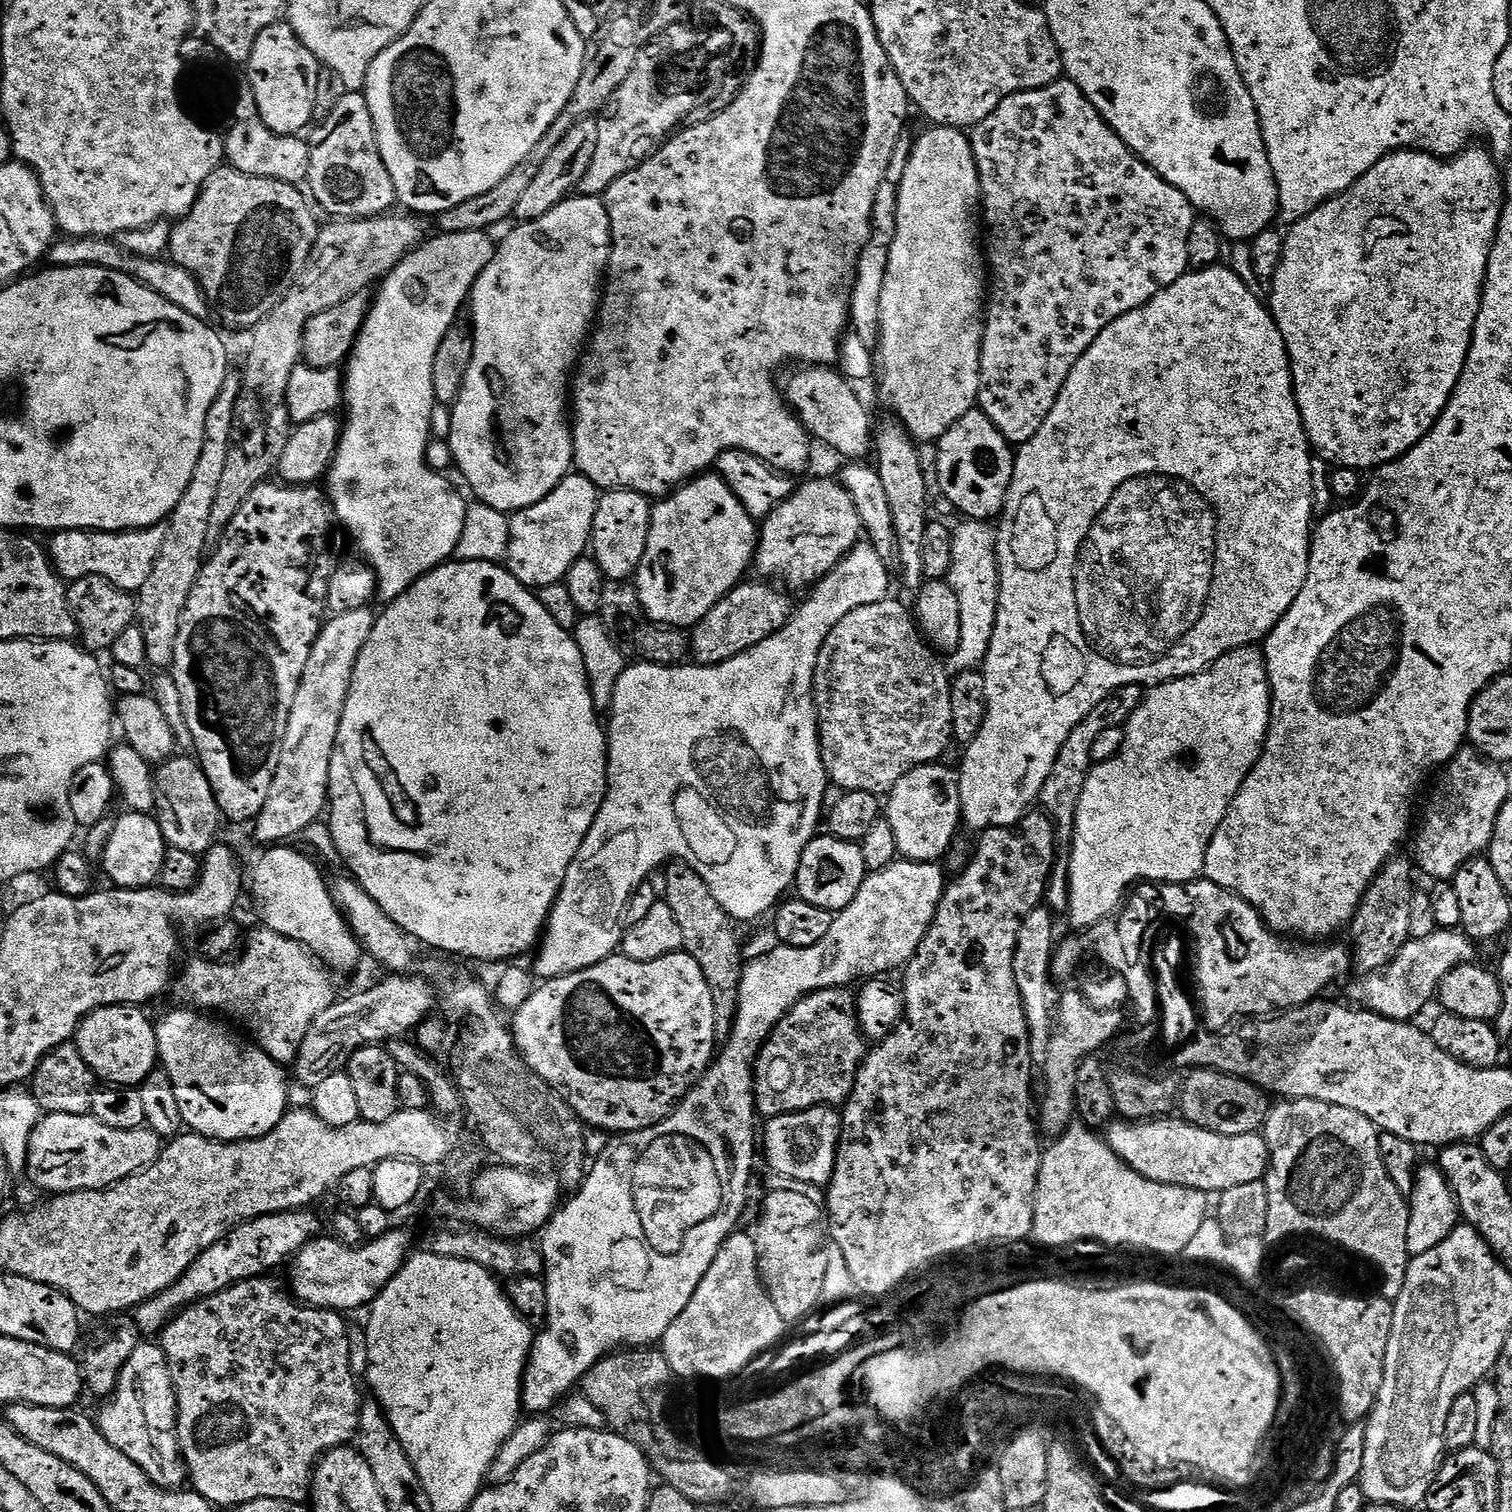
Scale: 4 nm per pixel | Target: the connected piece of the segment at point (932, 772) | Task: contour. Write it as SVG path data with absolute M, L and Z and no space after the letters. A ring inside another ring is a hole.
M943 763L924 764L921 768L914 768L910 774L903 776L898 783L893 786L891 792L886 796L886 823L892 828L892 841L896 843L896 851L903 859L912 860L916 864L936 864L952 848L952 843L956 840L956 831L962 828L962 809L960 807L960 782L957 773L951 772L948 768L943 768Z

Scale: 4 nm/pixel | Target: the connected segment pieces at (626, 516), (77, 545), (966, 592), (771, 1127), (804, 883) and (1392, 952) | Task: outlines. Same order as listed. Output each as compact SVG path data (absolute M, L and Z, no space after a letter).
M608 490L600 497L600 509L596 511L596 528L594 539L590 548L594 553L594 559L600 566L601 572L612 582L628 582L636 572L636 567L645 563L648 555L648 538L652 534L652 510L653 505L649 497L643 496L641 492L626 492L623 490Z
M69 528L66 532L55 533L51 537L50 559L56 565L56 571L65 581L90 579L92 576L106 578L124 592L140 594L148 588L144 576L152 572L152 560L156 560L156 548L160 548L160 536L145 536L142 530L134 532L90 532L87 528Z
M982 520L960 522L952 537L952 570L950 583L961 602L961 618L967 633L987 637L996 627L1000 598L1000 565L996 532L991 523Z
M825 1106L776 1114L773 1117L773 1120L762 1128L762 1156L763 1159L764 1156L768 1159L769 1166L776 1171L775 1175L800 1186L831 1184L842 1139L841 1113L835 1107Z
M831 834L817 835L808 843L808 853L801 865L798 877L799 899L810 906L839 914L849 908L869 875L868 861L864 858L863 847L851 840L837 840Z
M1400 859L1389 860L1384 871L1376 875L1364 895L1364 903L1352 917L1350 933L1356 939L1354 968L1360 974L1371 974L1385 968L1410 938L1410 901L1414 891L1411 872L1414 872L1414 868L1409 861L1408 865Z

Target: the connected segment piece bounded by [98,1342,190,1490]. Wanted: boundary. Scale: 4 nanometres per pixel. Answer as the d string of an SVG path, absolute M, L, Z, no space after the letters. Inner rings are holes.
M140 1342L130 1354L120 1372L118 1389L112 1402L98 1416L98 1427L103 1436L118 1446L130 1462L138 1462L138 1466L142 1466L144 1473L158 1486L183 1489L190 1475L187 1463L182 1459L182 1440L178 1435L179 1400L172 1369L166 1363L163 1347L159 1343Z

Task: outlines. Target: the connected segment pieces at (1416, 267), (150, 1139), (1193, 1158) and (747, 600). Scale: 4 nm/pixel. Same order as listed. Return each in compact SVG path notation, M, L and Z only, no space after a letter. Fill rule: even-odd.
M1484 146L1469 147L1460 155L1451 157L1450 162L1419 150L1392 152L1375 164L1354 187L1319 204L1314 211L1287 229L1282 262L1276 277L1270 281L1270 311L1286 342L1292 363L1292 385L1296 391L1298 410L1302 414L1304 432L1319 459L1321 456L1329 460L1332 466L1341 468L1381 468L1405 456L1422 437L1428 435L1437 418L1443 414L1464 372L1464 364L1468 361L1472 332L1476 329L1476 316L1480 313L1480 299L1484 297L1488 259L1492 253L1492 243L1496 240L1496 231L1500 228L1500 212L1504 209L1506 189L1500 185L1500 172L1496 169L1496 163L1497 157Z
M48 1114L41 1119L38 1130L32 1133L32 1141L28 1145L28 1176L44 1192L63 1194L65 1192L101 1192L104 1188L112 1188L115 1184L136 1176L149 1168L160 1157L162 1138L151 1128L145 1126L127 1132L114 1130L106 1126L96 1115L75 1116L74 1114Z
M1183 1118L1172 1119L1113 1122L1107 1125L1106 1143L1122 1162L1150 1182L1193 1188L1209 1194L1261 1182L1268 1175L1270 1149L1267 1139L1260 1132L1223 1136L1189 1124Z
M772 582L748 583L738 584L735 591L725 597L719 607L695 629L690 640L690 652L694 660L696 656L697 665L724 664L727 660L758 647L762 642L766 642L766 638L770 638L775 632L781 632L788 625L794 612L792 600L787 596L789 593Z

